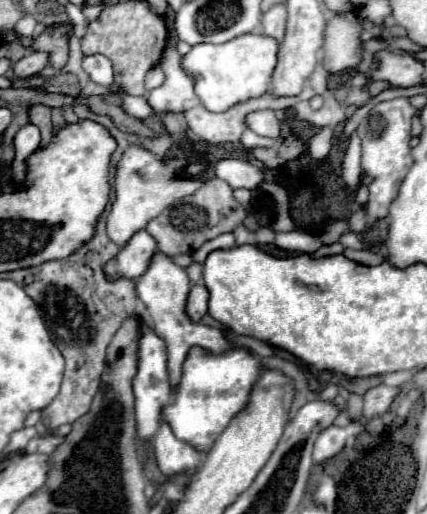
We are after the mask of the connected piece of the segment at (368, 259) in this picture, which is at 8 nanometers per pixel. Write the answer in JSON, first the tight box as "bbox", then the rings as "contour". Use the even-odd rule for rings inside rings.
{"bbox":[344,249,386,265],"contour":[[[346,249],[344,255],[356,263],[364,263],[364,265],[378,265],[378,263],[384,263],[386,257],[384,255],[372,255],[370,251],[352,251],[352,249]]]}

